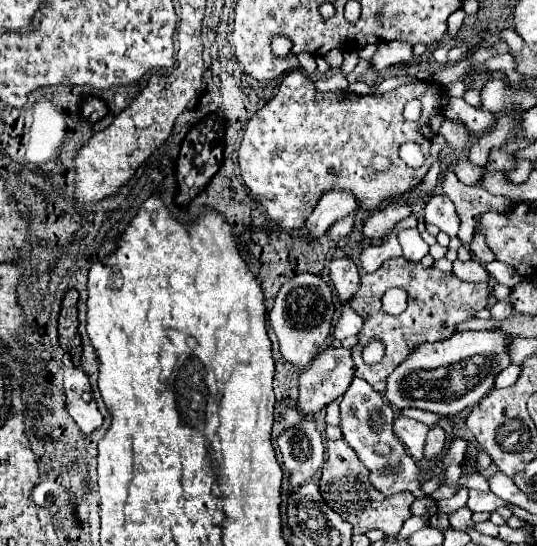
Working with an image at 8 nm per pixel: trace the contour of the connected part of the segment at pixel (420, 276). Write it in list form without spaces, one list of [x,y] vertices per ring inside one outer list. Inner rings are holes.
[[[404,257],[388,259],[380,269],[362,277],[360,293],[352,299],[352,309],[364,317],[364,327],[360,331],[360,343],[352,349],[352,359],[356,363],[356,377],[368,381],[378,393],[384,393],[388,375],[404,361],[412,349],[420,343],[442,341],[448,339],[454,331],[456,323],[470,319],[476,311],[486,309],[490,287],[488,283],[466,283],[458,279],[454,273],[440,273],[436,267],[426,267],[422,263],[406,261]],[[390,287],[404,287],[408,293],[408,307],[398,317],[382,311],[382,295]],[[380,339],[386,347],[386,353],[380,363],[368,365],[362,361],[362,349],[372,341]]]

